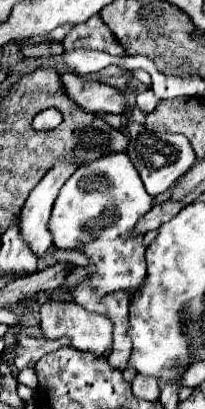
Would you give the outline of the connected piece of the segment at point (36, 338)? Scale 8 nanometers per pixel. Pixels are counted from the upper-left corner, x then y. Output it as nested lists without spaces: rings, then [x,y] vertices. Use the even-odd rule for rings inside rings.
[[[22,327],[16,339],[16,367],[18,369],[34,369],[38,359],[46,353],[52,353],[64,345],[70,345],[70,339],[62,337],[58,341],[50,341],[42,335],[40,327]]]

